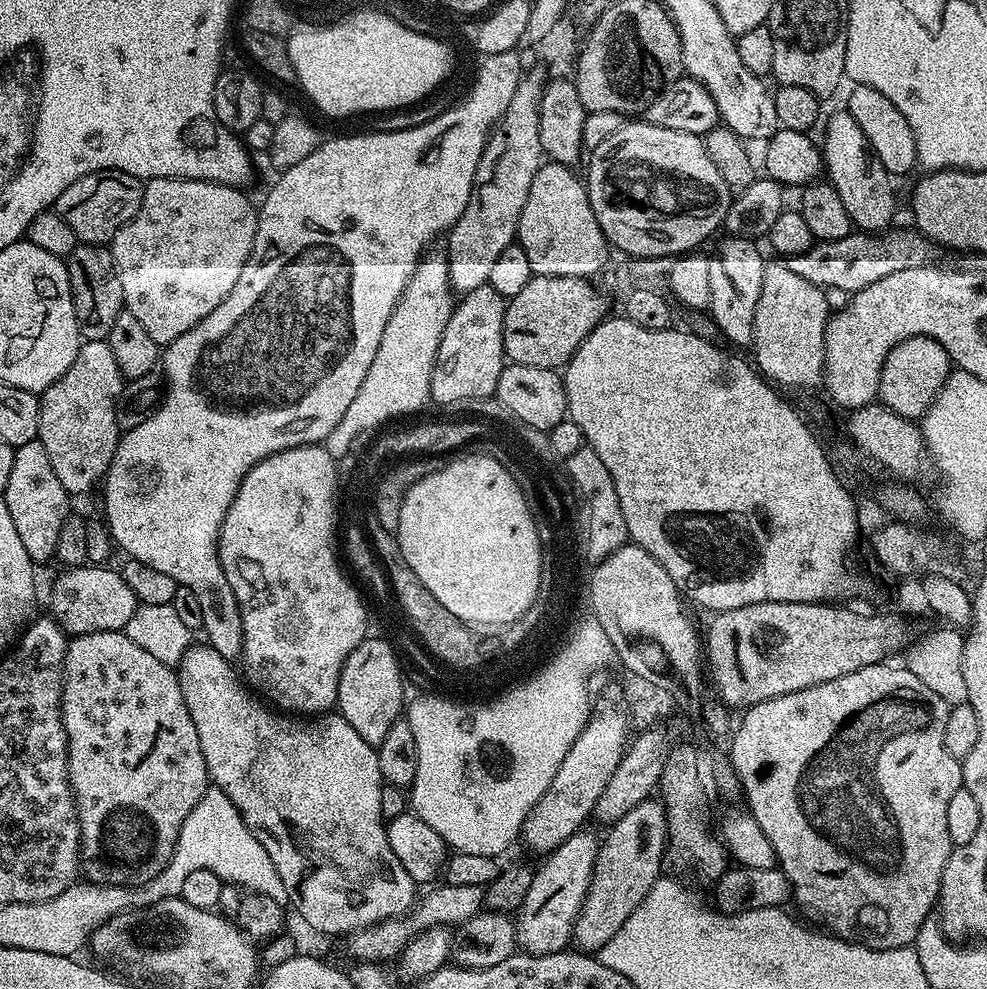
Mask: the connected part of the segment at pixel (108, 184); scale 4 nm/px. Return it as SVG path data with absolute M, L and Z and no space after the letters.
M107 168L86 174L78 178L78 182L66 186L55 202L54 211L66 218L77 241L104 246L121 226L132 221L143 197L144 189L137 177L119 172L117 168Z

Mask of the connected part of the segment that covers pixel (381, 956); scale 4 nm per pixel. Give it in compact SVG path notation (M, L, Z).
M445 883L443 887L433 887L428 890L433 890L433 892L428 892L425 896L423 893L417 899L407 918L383 920L381 924L374 924L370 928L361 928L360 931L351 933L353 961L385 962L384 960L392 959L395 961L403 953L414 934L426 932L429 928L448 928L453 926L452 924L463 926L481 911L479 908L482 908L486 900L486 892L483 887L449 883Z

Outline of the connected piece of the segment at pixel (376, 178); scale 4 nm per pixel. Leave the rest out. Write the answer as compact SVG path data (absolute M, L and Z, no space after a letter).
M518 51L503 52L481 59L480 69L476 72L476 81L468 92L468 97L461 104L445 110L441 116L428 120L425 124L416 124L413 128L400 128L397 132L368 132L365 136L336 136L333 140L325 139L319 147L302 162L283 169L279 173L280 181L268 192L264 205L259 205L256 217L256 233L254 246L250 250L250 258L246 266L242 266L242 274L238 274L238 282L230 294L206 318L199 320L186 334L174 338L162 352L162 399L155 410L138 426L127 429L121 435L120 444L116 447L114 458L102 481L104 488L104 516L107 531L120 548L131 559L146 562L146 566L154 566L154 570L162 570L162 574L170 574L176 585L194 590L198 603L202 606L202 629L206 634L207 643L218 654L222 654L232 662L241 655L244 647L242 618L240 607L236 601L234 590L222 570L220 561L220 531L222 522L240 490L240 484L248 471L258 462L270 458L279 452L291 448L306 448L327 441L328 435L342 422L342 414L350 407L350 402L358 398L358 389L366 379L370 370L370 362L374 362L374 354L378 354L378 342L382 342L382 334L386 330L386 322L390 322L390 314L396 308L404 290L406 281L412 277L418 259L421 257L424 244L434 239L440 231L451 229L456 219L466 208L466 202L472 193L474 174L478 170L478 162L488 143L494 122L504 115L506 106L510 106L510 98L514 98L514 90L522 75L522 65Z

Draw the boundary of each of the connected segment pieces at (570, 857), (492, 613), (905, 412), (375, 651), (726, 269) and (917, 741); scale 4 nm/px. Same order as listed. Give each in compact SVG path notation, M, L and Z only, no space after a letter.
M581 830L570 837L562 846L547 853L544 865L535 869L530 890L514 916L516 942L521 953L529 956L549 956L551 952L563 951L571 941L576 915L580 912L588 887L592 881L592 871L596 865L598 840Z
M489 454L459 456L410 486L394 535L406 566L430 590L433 601L446 606L454 618L471 626L515 625L542 592L539 532L518 482L502 462Z
M929 336L906 338L894 345L890 354L886 354L880 371L880 385L876 390L879 403L894 414L915 421L923 417L940 387L948 381L953 368L952 361L948 359L948 351L934 338Z
M365 639L350 654L340 675L338 712L366 742L379 746L390 730L401 719L406 708L404 680L400 677L400 660L384 640Z
M728 234L725 235L725 240L721 242L716 248L716 253L711 253L708 256L708 261L710 262L710 315L716 322L716 327L728 340L733 340L736 344L748 344L753 343L752 331L754 330L754 310L758 306L758 294L762 294L762 274L764 273L764 265L766 263L765 257L760 257L760 252L751 244L749 237L744 234Z
M881 662L854 670L842 678L756 704L741 715L744 716L741 720L739 717L738 727L730 741L732 769L736 772L738 784L741 784L739 787L746 804L748 800L747 811L758 822L762 834L770 840L770 846L774 846L778 868L792 883L795 903L800 903L806 911L824 920L853 920L866 931L873 932L886 948L907 948L915 941L919 928L937 907L942 870L954 847L946 831L946 809L950 806L954 790L962 786L962 764L950 754L950 750L946 750L944 731L949 707L906 666L891 668L888 662Z

